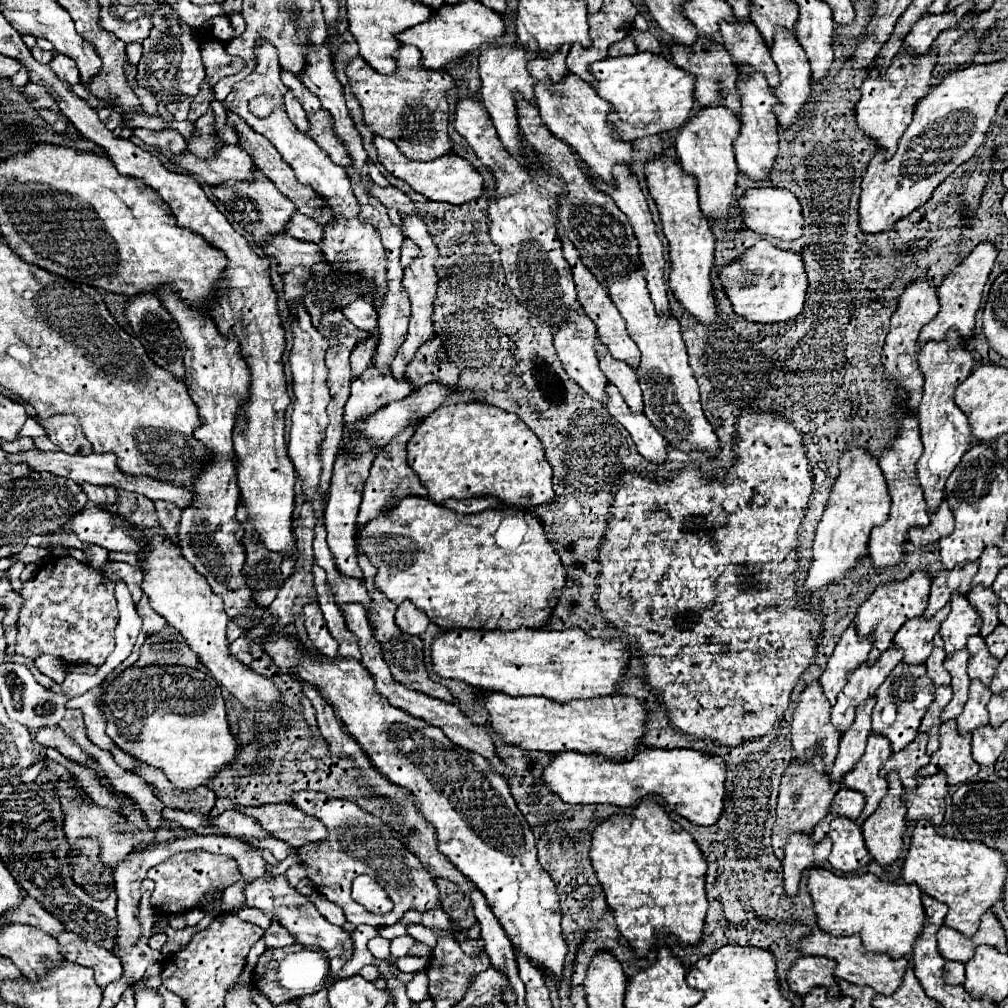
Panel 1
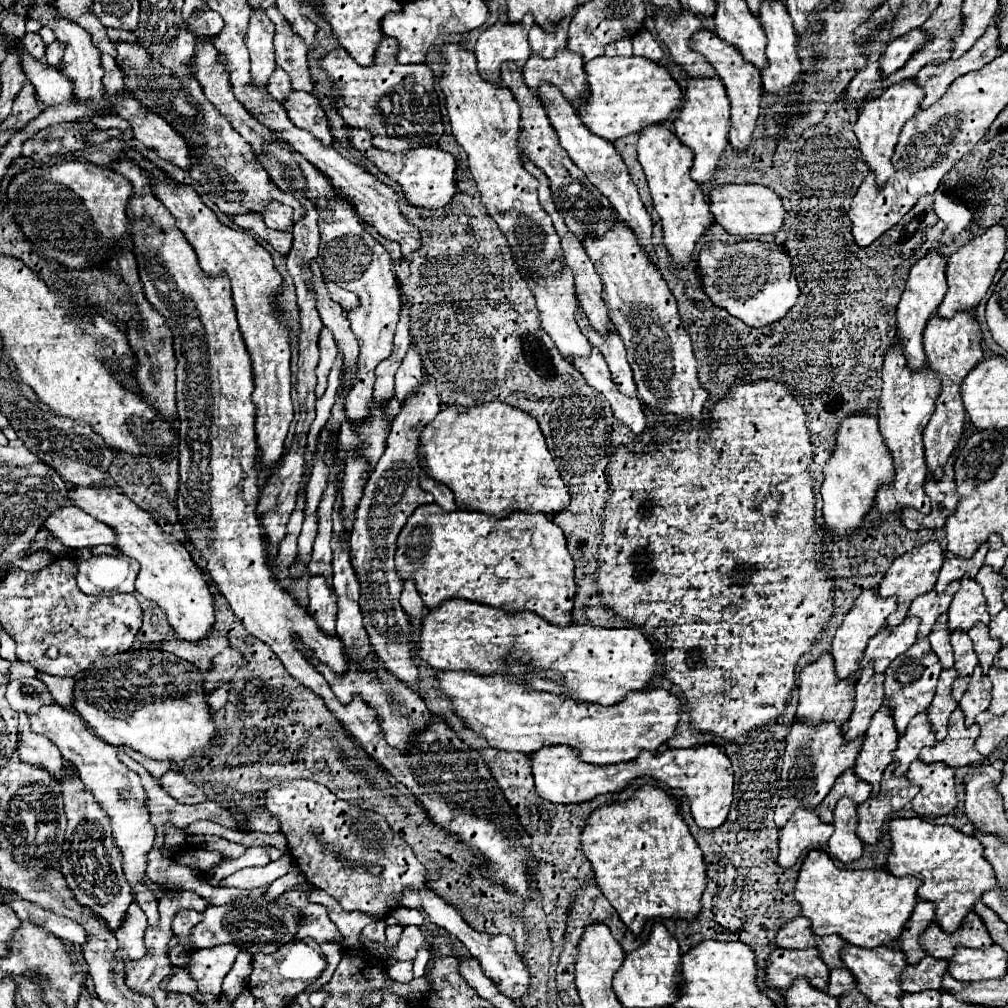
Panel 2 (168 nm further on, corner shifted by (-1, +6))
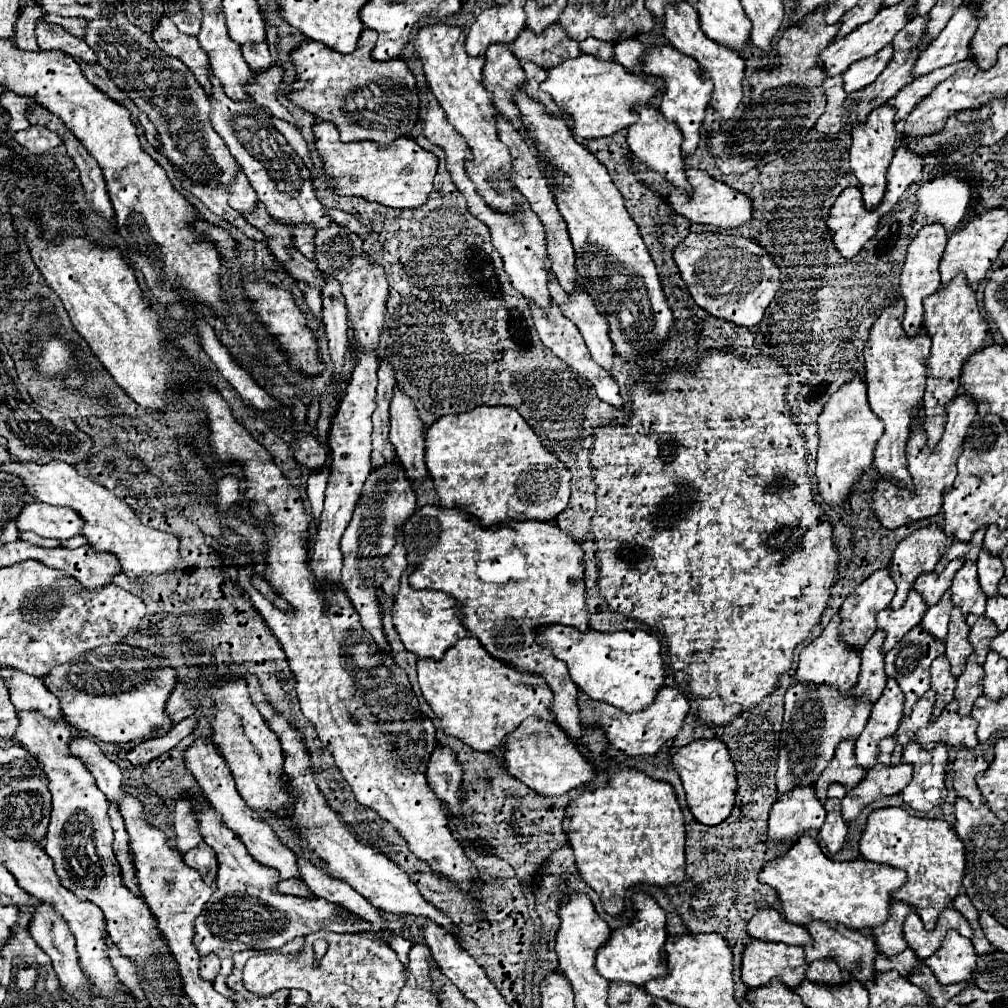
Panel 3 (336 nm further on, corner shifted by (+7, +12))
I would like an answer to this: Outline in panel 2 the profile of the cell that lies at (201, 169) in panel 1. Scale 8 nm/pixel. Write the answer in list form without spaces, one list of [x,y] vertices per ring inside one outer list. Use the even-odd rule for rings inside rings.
[[[125,98],[123,102],[115,100],[115,112],[131,122],[133,136],[143,142],[147,148],[153,148],[161,158],[177,164],[183,170],[193,166],[193,154],[187,140],[159,114],[149,114],[139,108],[139,102]]]

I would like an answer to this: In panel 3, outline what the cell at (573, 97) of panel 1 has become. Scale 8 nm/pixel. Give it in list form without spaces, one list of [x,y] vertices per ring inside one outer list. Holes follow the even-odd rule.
[[[557,22],[547,26],[541,34],[535,34],[525,26],[511,44],[511,50],[521,62],[531,60],[547,70],[581,54],[579,44],[571,40],[563,26],[559,26]]]

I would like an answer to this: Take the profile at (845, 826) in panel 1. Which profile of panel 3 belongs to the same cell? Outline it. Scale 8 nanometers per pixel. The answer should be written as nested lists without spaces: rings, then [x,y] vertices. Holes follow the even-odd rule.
[[[831,784],[827,790],[827,802],[825,802],[827,818],[821,828],[821,838],[831,854],[839,852],[839,848],[843,846],[845,836],[847,836],[847,824],[841,818],[841,800],[843,800],[845,792],[847,790],[841,784]]]

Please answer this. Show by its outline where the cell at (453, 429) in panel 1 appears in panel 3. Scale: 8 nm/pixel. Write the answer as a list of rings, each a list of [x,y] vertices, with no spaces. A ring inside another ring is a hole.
[[[481,406],[481,408],[475,408],[471,412],[463,412],[463,414],[455,414],[455,416],[443,416],[443,420],[437,420],[425,434],[425,464],[427,464],[427,470],[433,478],[433,484],[435,484],[435,490],[439,494],[439,502],[443,508],[457,508],[461,512],[467,512],[469,516],[475,516],[479,520],[479,524],[483,528],[491,528],[495,524],[503,524],[503,522],[509,522],[509,520],[545,520],[545,522],[551,522],[555,520],[557,514],[561,514],[567,504],[569,504],[569,494],[571,494],[571,472],[567,470],[567,466],[557,460],[543,444],[541,440],[537,438],[537,434],[531,430],[531,426],[525,422],[525,418],[511,406]]]

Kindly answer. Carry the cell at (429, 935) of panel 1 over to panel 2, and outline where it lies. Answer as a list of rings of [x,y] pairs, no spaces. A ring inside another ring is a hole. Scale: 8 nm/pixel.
[[[405,906],[395,908],[395,910],[391,912],[391,918],[393,918],[393,920],[397,920],[401,926],[407,926],[407,924],[423,926],[423,924],[425,924],[423,916],[421,916],[417,910],[413,910],[413,908],[405,908]]]

